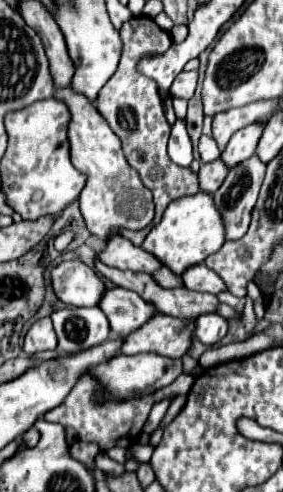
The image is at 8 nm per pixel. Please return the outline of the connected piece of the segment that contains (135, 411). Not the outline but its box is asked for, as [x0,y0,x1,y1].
[44,375,194,451]

